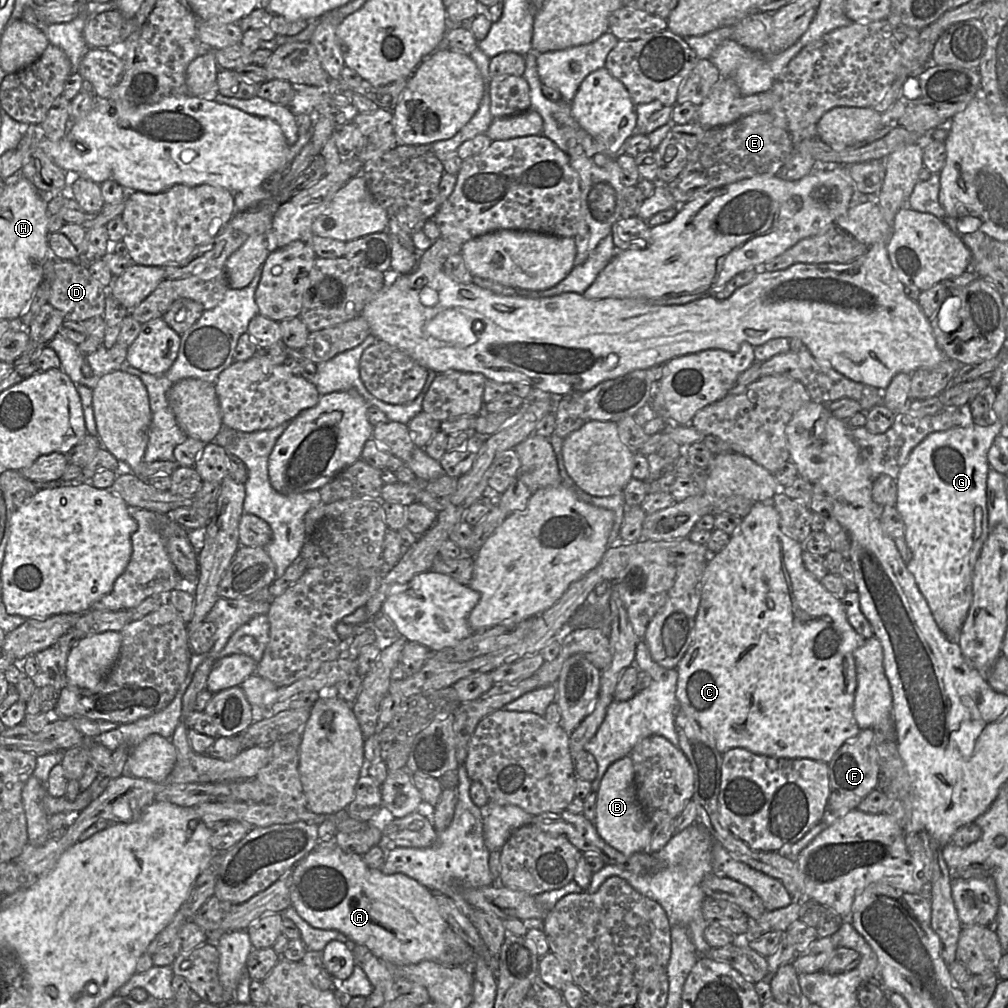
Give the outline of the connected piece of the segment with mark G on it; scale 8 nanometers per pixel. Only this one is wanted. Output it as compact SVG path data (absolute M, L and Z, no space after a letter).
M997 419L988 426L972 422L946 431L933 432L911 451L896 479L895 507L903 519L903 538L911 552L911 559L906 564L907 570L913 575L939 629L948 640L957 644L972 601L973 570L989 535L986 489L991 467L987 455L1003 428L1003 423Z

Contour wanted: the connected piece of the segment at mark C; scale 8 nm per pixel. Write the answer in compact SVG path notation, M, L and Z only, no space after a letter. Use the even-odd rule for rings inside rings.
M755 502L730 536L727 545L718 553L711 554L703 576L701 600L696 615L692 639L679 661L676 698L680 709L697 721L723 754L733 748L744 748L753 753L778 758L808 758L829 763L838 749L854 739L860 728L853 716L853 705L857 687L854 651L865 640L848 622L840 599L817 580L802 560L803 545L786 535L780 525L780 516L771 502Z

